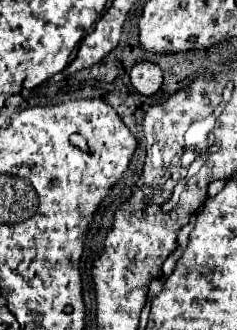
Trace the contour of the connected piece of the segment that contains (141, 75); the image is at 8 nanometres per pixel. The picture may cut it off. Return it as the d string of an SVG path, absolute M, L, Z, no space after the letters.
M138 63L134 65L132 73L130 73L130 79L132 79L132 85L138 93L150 97L150 95L156 95L162 87L162 75L160 75L160 67L154 65L154 63Z

